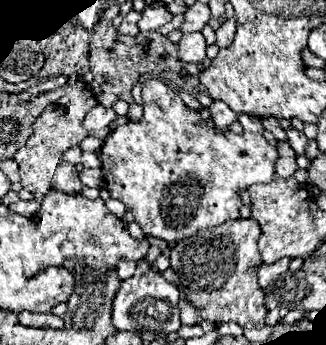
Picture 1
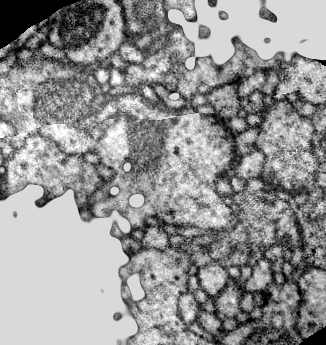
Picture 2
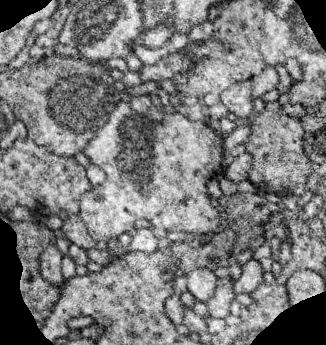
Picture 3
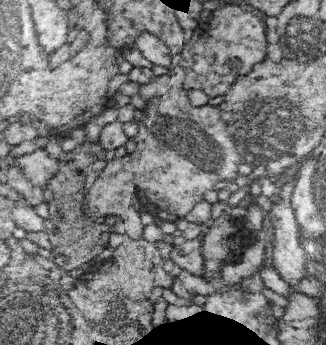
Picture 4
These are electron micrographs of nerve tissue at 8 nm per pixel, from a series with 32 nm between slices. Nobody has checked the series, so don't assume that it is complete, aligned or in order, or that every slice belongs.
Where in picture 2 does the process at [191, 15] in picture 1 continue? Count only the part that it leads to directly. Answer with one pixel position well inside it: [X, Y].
[227, 303]

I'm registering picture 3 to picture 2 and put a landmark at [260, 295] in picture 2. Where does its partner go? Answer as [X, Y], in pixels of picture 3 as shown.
[248, 297]

